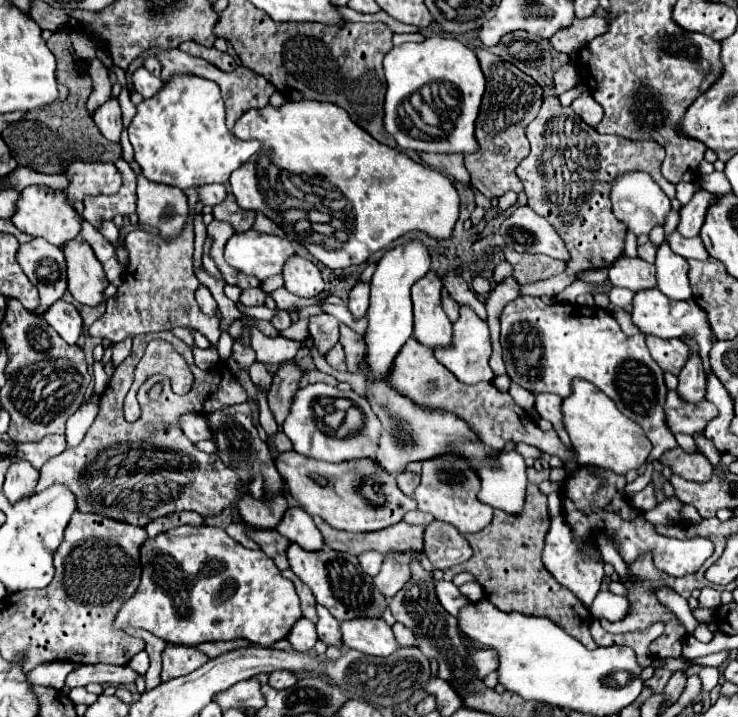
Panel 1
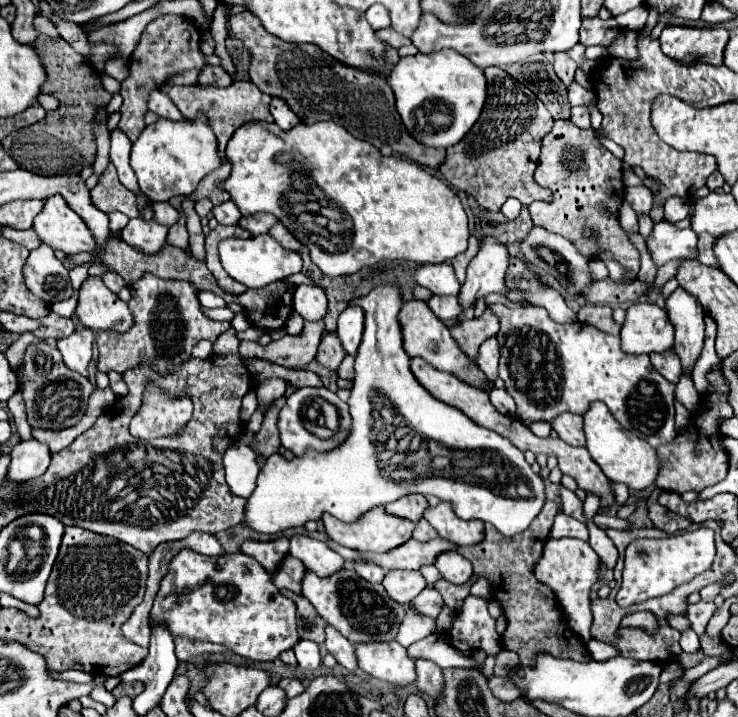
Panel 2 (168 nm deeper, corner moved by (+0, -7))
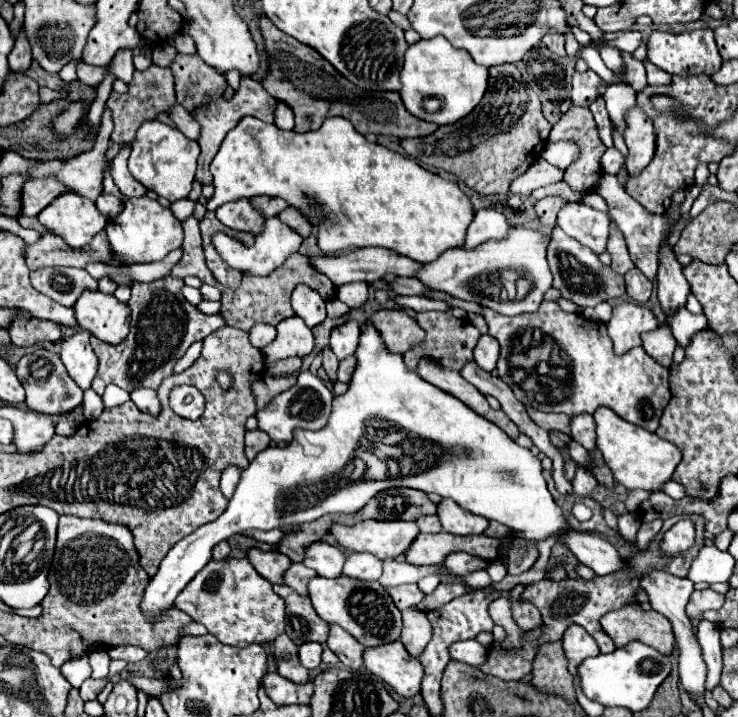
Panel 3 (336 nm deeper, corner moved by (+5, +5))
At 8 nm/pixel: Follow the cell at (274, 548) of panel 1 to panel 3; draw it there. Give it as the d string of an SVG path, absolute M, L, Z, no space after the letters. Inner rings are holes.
M292 562L288 572L284 572L284 584L288 584L290 588L294 588L298 594L308 594L308 580L314 578L316 572L312 572L312 568L304 566L302 562L296 564Z

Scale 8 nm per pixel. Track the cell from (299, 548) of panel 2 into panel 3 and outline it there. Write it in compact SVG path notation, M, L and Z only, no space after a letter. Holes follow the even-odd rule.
M324 540L310 544L304 550L304 564L308 568L314 568L320 576L326 576L326 578L340 576L344 560L346 560L344 552L338 546L328 544Z

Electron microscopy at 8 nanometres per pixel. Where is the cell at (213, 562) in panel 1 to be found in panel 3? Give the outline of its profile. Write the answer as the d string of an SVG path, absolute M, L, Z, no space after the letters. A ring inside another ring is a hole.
M248 558L210 560L202 572L188 582L188 588L180 592L174 606L194 622L204 624L212 636L228 646L274 642L286 628L284 600L276 596L272 584L252 568Z

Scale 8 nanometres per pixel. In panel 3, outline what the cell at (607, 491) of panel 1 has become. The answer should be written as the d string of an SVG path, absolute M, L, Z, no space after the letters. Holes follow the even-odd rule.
M680 520L664 534L664 538L660 542L660 552L668 554L668 556L684 554L694 546L694 538L696 538L694 522Z

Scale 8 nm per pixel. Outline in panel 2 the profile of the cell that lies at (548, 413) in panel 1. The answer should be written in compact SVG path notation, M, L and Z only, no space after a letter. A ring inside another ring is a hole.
M561 414L557 420L551 422L553 430L559 434L561 440L565 440L571 446L585 446L585 434L583 434L583 416L577 414Z

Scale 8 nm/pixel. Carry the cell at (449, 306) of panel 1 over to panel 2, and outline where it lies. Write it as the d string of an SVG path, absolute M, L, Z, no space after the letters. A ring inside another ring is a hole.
M431 296L427 300L427 306L433 310L433 314L439 318L439 320L457 320L463 312L461 304L457 298L453 296Z

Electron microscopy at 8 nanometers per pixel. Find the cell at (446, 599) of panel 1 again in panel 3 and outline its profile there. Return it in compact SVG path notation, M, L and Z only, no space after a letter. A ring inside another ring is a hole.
M402 584L402 586L394 586L394 588L388 588L390 596L394 598L394 604L404 610L404 608L410 608L410 606L416 606L422 602L422 598L426 596L418 584Z

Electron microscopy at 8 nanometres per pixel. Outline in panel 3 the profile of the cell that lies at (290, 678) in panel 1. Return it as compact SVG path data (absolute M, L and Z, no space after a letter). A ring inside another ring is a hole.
M286 634L278 636L274 645L274 658L278 664L278 674L296 682L296 684L306 684L308 682L308 670L300 664L298 660L298 646L288 640Z

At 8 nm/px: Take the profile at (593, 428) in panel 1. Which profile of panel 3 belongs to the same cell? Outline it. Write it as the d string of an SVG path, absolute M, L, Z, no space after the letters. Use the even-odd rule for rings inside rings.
M598 408L594 412L596 420L596 448L602 452L604 462L614 474L614 480L626 488L644 488L648 492L656 492L668 482L674 474L674 468L680 462L680 450L662 440L658 434L652 434L640 426L628 424L610 408Z

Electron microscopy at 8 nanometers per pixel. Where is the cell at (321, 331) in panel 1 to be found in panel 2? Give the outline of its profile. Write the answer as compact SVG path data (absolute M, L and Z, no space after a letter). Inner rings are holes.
M325 334L321 344L319 344L317 362L327 366L329 370L337 370L343 358L345 358L345 350L341 348L341 342L337 340L337 334Z

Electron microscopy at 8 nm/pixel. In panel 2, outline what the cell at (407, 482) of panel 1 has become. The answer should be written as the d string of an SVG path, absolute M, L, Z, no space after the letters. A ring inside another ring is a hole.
M407 494L401 500L395 500L393 504L387 504L385 512L393 514L393 516L401 516L401 518L411 520L411 522L417 524L423 518L423 512L425 512L427 506L429 504L427 504L425 496L421 496L421 494Z

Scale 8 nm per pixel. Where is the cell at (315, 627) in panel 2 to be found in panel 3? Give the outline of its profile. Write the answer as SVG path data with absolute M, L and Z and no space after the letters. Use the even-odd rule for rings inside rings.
M274 584L274 592L280 594L286 602L286 634L294 644L326 642L328 624L316 616L316 610L312 608L308 596L294 592L286 584Z

